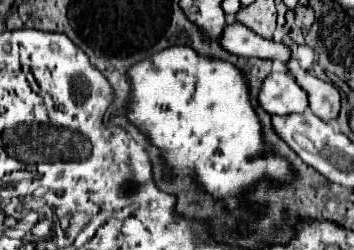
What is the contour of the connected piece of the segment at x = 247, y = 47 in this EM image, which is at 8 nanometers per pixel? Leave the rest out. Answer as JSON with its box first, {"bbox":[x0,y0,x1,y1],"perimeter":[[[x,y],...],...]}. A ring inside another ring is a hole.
{"bbox":[222,24,292,64],"perimeter":[[[228,24],[222,32],[222,46],[238,56],[254,56],[262,60],[278,60],[288,64],[292,58],[290,48],[284,42],[266,40],[242,24]]]}

